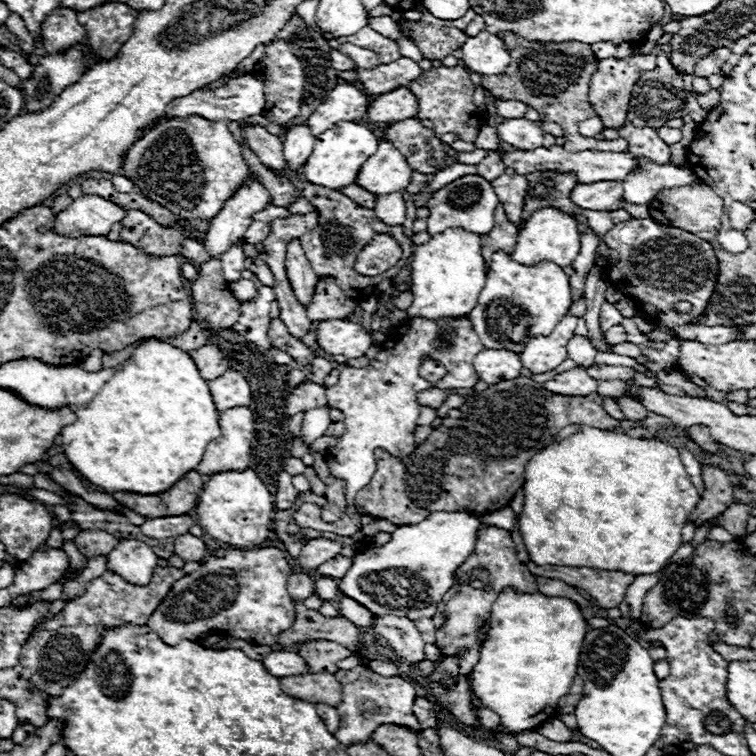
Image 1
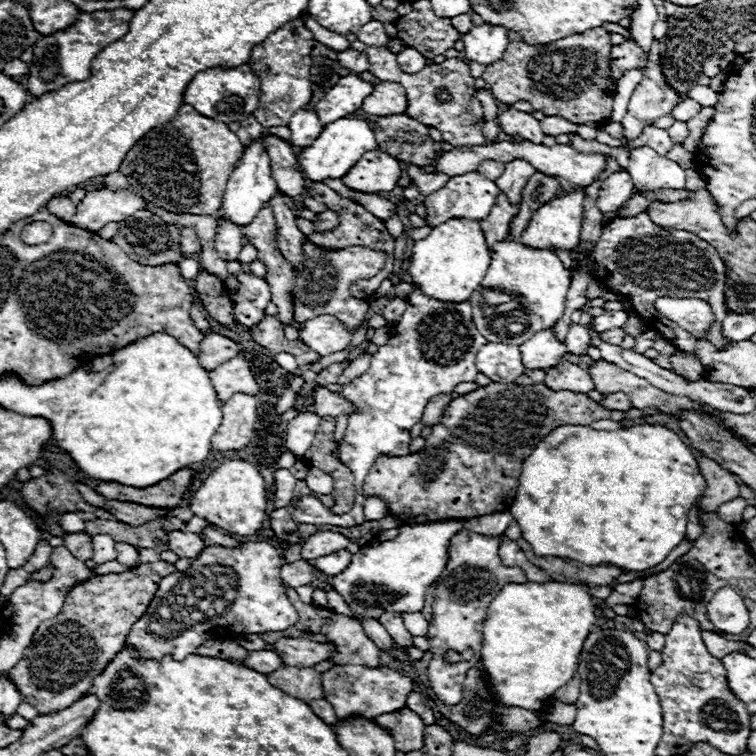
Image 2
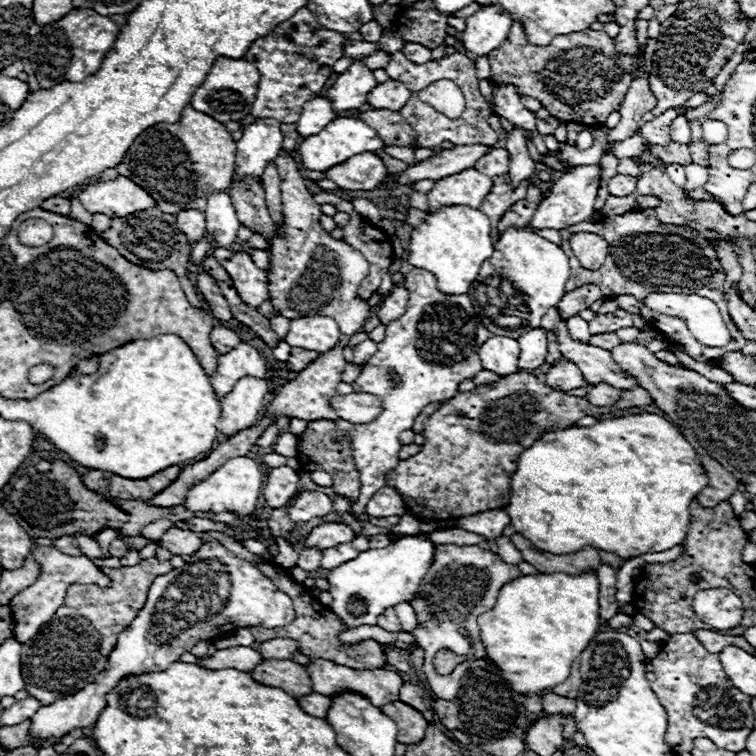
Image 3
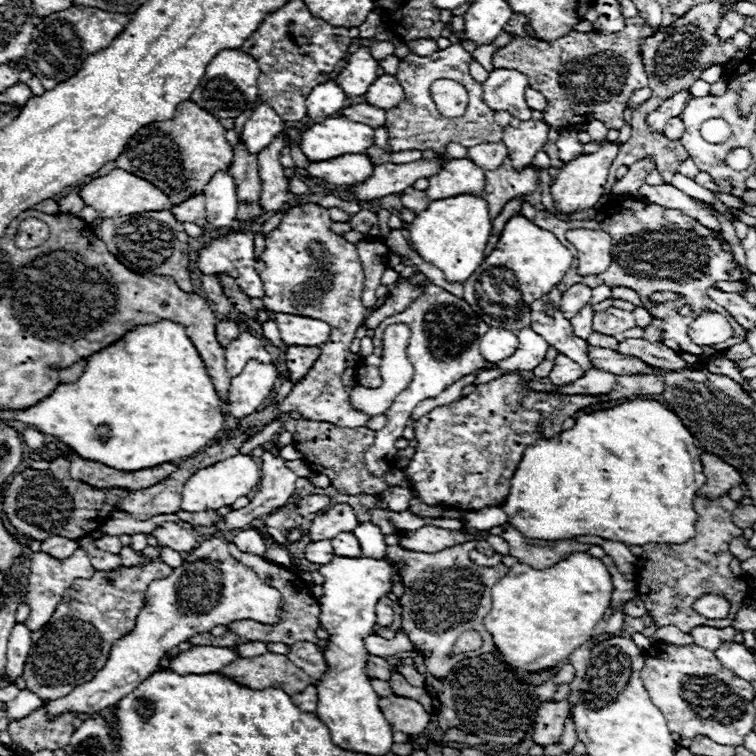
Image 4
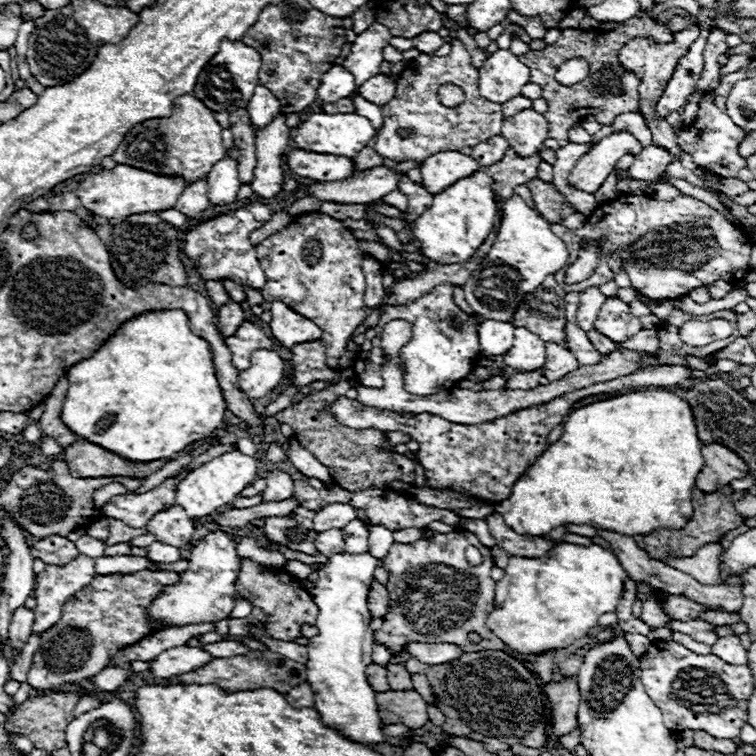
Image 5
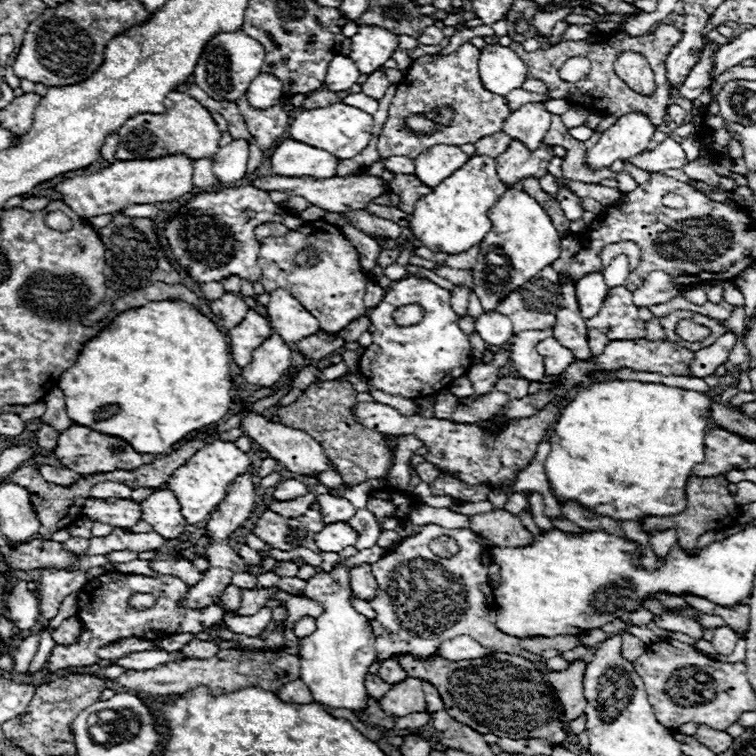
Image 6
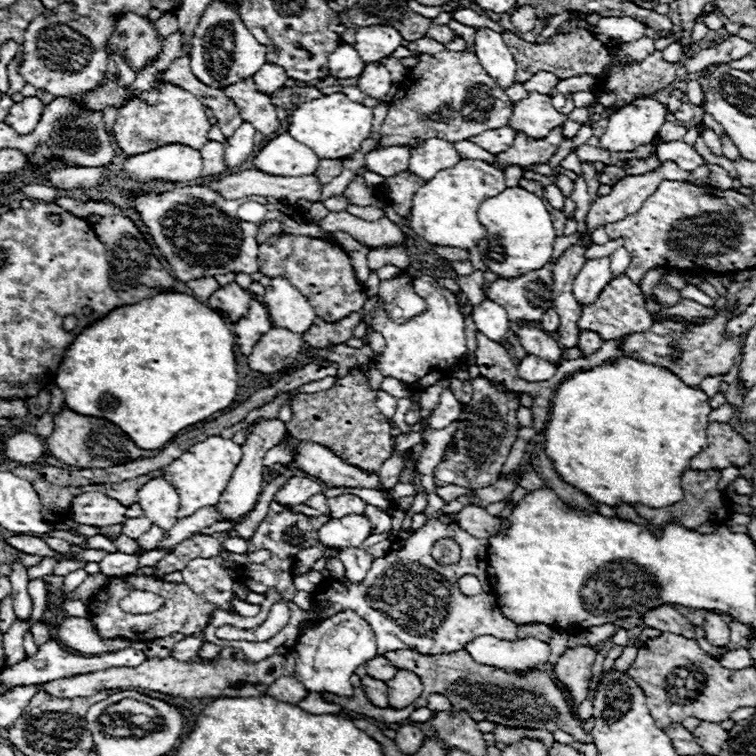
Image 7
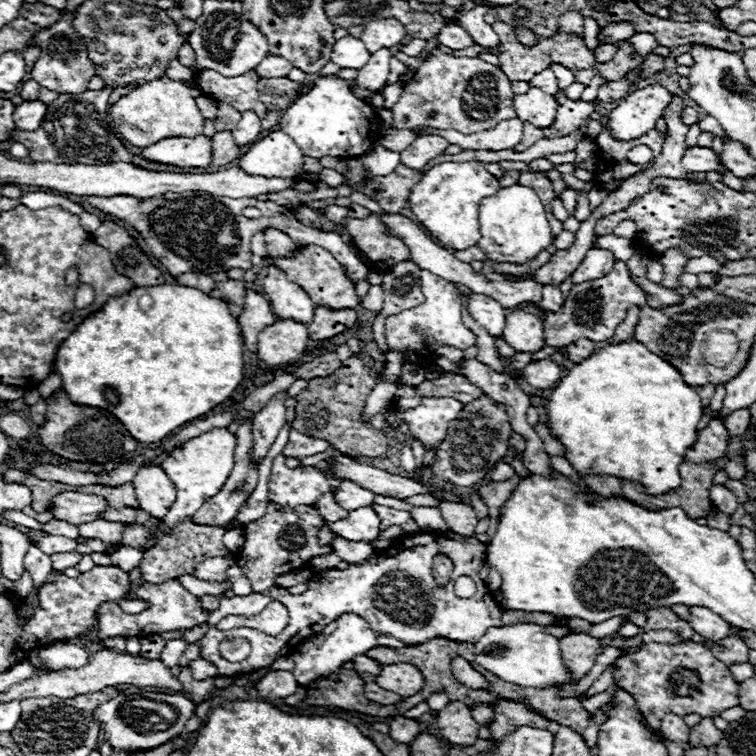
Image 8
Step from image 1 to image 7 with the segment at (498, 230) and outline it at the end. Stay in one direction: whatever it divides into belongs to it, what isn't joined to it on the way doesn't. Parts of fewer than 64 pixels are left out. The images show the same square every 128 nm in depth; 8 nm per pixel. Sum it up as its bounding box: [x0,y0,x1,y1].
[496,126,564,166]

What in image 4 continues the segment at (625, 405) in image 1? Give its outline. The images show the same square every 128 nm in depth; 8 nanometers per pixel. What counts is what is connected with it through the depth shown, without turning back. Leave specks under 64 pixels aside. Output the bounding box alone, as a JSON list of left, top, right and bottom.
[556,370,616,394]

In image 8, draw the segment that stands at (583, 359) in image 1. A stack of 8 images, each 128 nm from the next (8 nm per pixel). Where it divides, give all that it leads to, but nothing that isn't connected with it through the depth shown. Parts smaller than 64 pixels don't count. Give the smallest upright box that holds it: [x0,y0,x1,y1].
[572,248,614,284]

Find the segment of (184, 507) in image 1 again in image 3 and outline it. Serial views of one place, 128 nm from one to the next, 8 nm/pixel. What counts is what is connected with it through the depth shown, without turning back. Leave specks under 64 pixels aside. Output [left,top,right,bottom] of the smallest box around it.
[80,466,180,500]

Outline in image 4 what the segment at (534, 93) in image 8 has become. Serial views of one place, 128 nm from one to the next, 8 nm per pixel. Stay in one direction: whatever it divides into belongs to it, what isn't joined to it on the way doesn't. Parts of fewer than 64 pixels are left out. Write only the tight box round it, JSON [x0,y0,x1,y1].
[502,118,548,170]

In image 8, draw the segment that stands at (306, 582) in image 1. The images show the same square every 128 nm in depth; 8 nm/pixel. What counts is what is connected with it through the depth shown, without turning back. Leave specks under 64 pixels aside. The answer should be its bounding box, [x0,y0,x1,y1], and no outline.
[332,506,380,542]

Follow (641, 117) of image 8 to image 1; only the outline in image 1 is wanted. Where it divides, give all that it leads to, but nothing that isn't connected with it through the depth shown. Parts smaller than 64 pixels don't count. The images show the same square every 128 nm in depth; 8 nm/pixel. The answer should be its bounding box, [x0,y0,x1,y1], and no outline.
[512,208,580,268]

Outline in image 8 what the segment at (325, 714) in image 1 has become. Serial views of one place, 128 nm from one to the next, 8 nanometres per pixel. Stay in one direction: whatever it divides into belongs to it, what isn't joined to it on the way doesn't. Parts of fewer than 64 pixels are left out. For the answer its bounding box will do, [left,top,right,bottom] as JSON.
[256,670,298,698]

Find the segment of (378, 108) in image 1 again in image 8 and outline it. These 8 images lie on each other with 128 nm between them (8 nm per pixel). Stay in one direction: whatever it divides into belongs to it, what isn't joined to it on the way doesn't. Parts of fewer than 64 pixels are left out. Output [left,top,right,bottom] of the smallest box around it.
[356,48,392,92]

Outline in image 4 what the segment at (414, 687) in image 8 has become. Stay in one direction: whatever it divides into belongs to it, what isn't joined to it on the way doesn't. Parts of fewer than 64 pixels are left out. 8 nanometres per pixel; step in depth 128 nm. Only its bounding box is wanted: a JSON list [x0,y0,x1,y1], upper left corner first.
[378,696,430,734]

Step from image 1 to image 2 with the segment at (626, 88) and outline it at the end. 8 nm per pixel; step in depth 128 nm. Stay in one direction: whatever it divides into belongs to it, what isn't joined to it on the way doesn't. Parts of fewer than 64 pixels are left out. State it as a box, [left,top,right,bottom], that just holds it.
[612,38,646,78]

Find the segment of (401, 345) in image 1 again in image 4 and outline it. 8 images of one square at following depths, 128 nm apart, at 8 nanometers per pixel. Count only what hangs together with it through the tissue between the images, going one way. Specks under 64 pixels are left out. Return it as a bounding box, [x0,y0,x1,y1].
[298,284,488,512]

